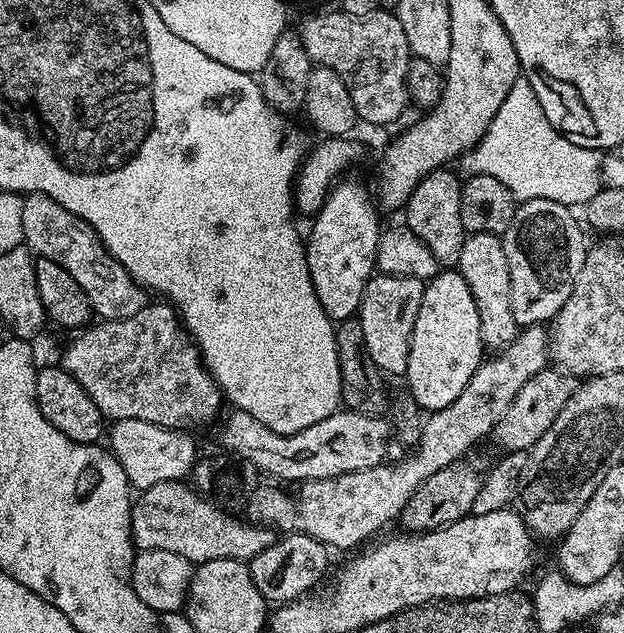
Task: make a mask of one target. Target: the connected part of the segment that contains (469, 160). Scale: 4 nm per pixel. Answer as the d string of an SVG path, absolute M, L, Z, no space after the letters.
M522 77L513 81L513 89L509 89L509 97L501 101L497 117L493 117L489 129L483 134L477 146L459 156L457 167L467 177L473 175L497 177L497 181L501 181L501 185L505 185L505 189L509 189L509 193L513 193L516 200L557 201L572 209L585 205L603 183L603 160L600 152L577 145L574 139L561 134L545 117L541 101L537 101L537 93L533 93L533 85L529 85L529 81Z

